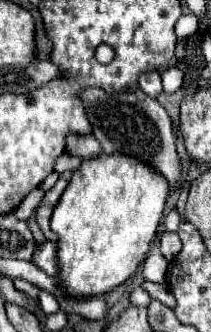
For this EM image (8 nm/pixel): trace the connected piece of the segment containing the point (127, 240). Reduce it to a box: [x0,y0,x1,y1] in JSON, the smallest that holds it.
[50,155,168,301]

